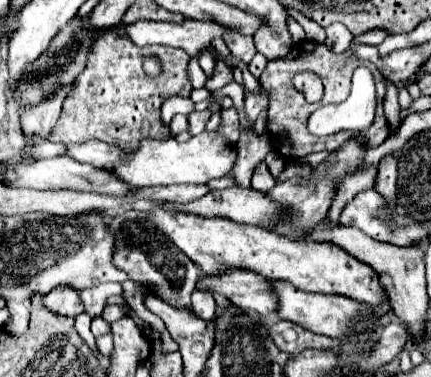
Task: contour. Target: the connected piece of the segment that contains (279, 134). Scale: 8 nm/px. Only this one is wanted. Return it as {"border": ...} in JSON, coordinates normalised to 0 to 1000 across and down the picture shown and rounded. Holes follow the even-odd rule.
{"border":[[[696,109],[691,119],[677,125],[677,135],[654,151],[654,156],[636,156],[617,172],[608,204],[603,204],[603,220],[617,231],[622,252],[626,252],[626,279],[622,279],[622,342],[631,353],[631,390],[640,406],[650,406],[659,422],[677,422],[677,416],[705,416],[705,411],[719,411],[729,401],[770,401],[770,395],[784,395],[798,374],[807,374],[812,363],[840,363],[858,390],[877,390],[891,379],[891,369],[900,363],[900,321],[891,310],[891,294],[886,294],[886,268],[891,268],[891,252],[896,252],[896,210],[886,204],[886,194],[877,188],[877,178],[863,167],[863,162],[840,162],[840,156],[826,156],[821,151],[821,130],[812,125],[807,135],[780,146],[780,141],[766,141],[766,130],[756,130],[756,119],[742,119],[742,114],[729,114],[729,109]],[[835,172],[849,172],[858,178],[863,194],[872,194],[872,310],[863,321],[863,332],[854,342],[845,342],[840,353],[826,353],[826,347],[789,347],[770,363],[729,363],[719,347],[715,347],[715,310],[719,300],[733,294],[733,284],[742,279],[784,279],[794,268],[807,263],[812,252],[812,210],[817,210],[817,194],[826,178]],[[696,188],[729,188],[738,204],[747,204],[747,220],[752,220],[752,257],[742,273],[715,273],[705,263],[705,252],[677,225],[677,204]]]}

